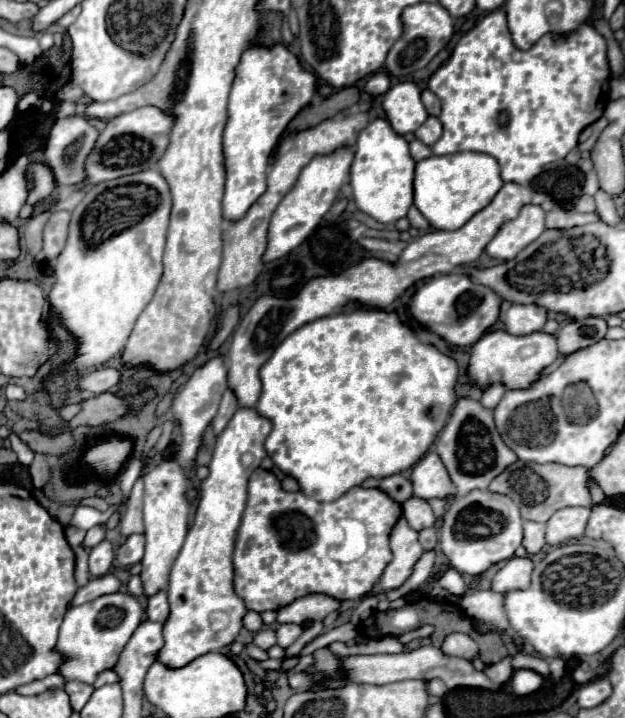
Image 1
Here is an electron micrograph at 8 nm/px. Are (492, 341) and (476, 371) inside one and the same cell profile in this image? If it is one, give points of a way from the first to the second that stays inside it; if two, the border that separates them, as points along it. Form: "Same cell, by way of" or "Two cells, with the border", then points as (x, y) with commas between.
Same cell, by way of (484, 349)

